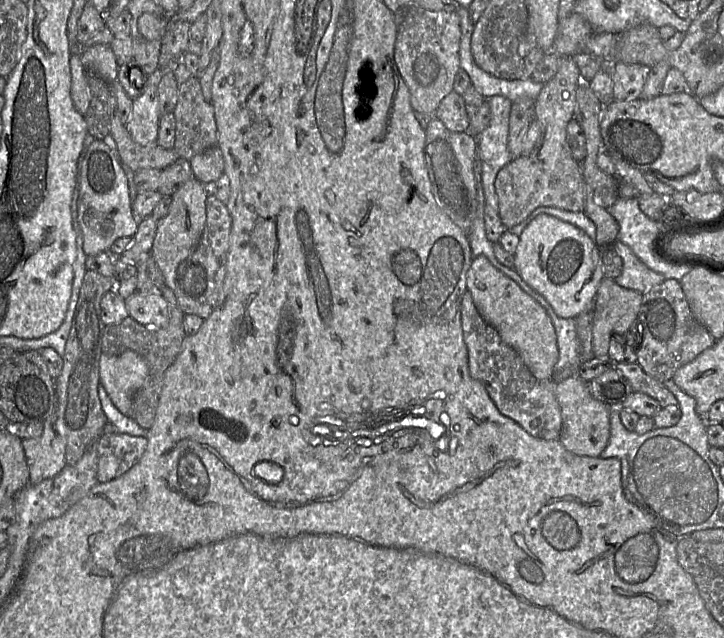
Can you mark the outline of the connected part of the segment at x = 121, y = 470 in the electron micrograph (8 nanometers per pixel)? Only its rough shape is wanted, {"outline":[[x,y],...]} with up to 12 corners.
{"outline":[[102,434],[97,480],[122,476],[139,461],[147,437]]}

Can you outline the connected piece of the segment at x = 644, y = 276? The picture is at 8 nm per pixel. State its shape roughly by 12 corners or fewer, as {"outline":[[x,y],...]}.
{"outline":[[617,240],[623,270],[614,281],[645,293],[665,277]]}

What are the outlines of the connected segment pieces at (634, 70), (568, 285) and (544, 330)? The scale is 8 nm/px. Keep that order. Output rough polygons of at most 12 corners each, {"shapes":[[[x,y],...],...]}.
{"shapes":[[[612,64],[613,98],[641,97],[651,68]],[[549,214],[519,237],[514,270],[557,316],[592,309],[601,248]],[[484,255],[466,277],[481,317],[538,380],[557,337],[546,310]]]}

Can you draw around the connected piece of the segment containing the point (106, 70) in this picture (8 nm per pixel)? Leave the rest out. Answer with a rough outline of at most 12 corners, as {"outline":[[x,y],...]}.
{"outline":[[109,44],[84,49],[80,59],[109,85],[119,66]]}

